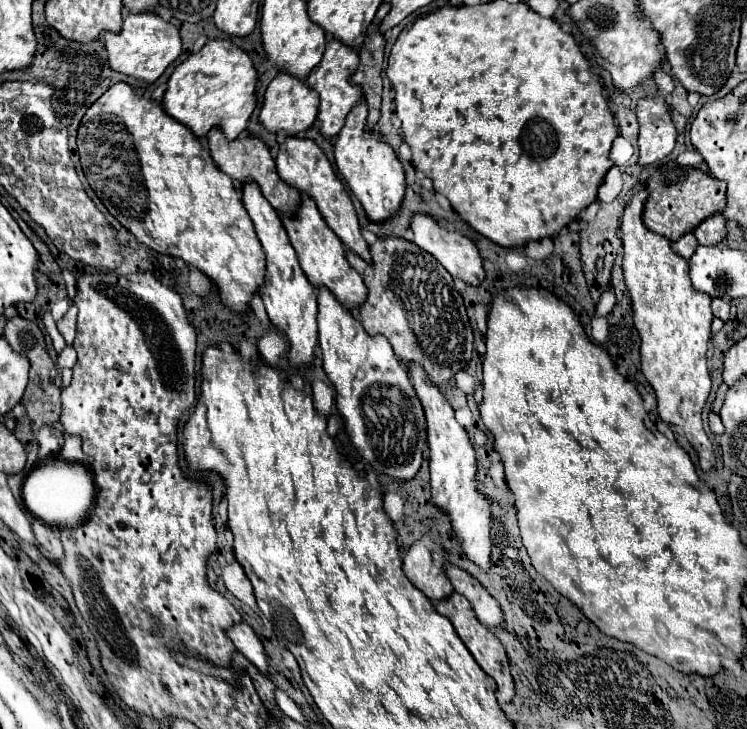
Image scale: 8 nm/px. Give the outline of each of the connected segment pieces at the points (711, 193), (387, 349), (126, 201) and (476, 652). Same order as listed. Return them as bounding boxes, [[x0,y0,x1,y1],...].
[[644,165,726,241],[318,289,426,479],[78,81,264,313],[436,593,514,703]]

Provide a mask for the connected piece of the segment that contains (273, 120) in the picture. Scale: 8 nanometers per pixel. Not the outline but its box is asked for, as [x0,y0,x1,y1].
[260,73,318,135]

